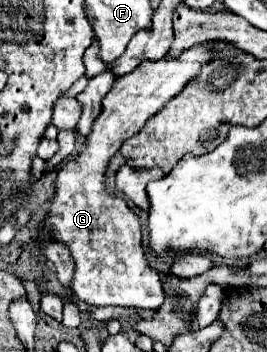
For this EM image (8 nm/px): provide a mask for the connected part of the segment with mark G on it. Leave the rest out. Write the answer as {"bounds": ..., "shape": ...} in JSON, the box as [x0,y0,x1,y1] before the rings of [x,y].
{"bounds":[47,40,225,310],"shape":[[[207,40],[183,50],[181,56],[165,54],[157,62],[141,62],[137,70],[119,76],[103,98],[101,118],[93,124],[83,152],[59,170],[57,192],[47,216],[47,230],[67,244],[75,258],[71,290],[81,302],[91,306],[135,306],[151,310],[157,310],[163,304],[163,284],[157,272],[149,268],[141,248],[139,218],[127,208],[125,200],[115,198],[105,190],[105,170],[121,144],[137,134],[147,118],[159,112],[169,98],[177,96],[191,80],[195,80],[221,46],[225,46],[223,40]]]}

